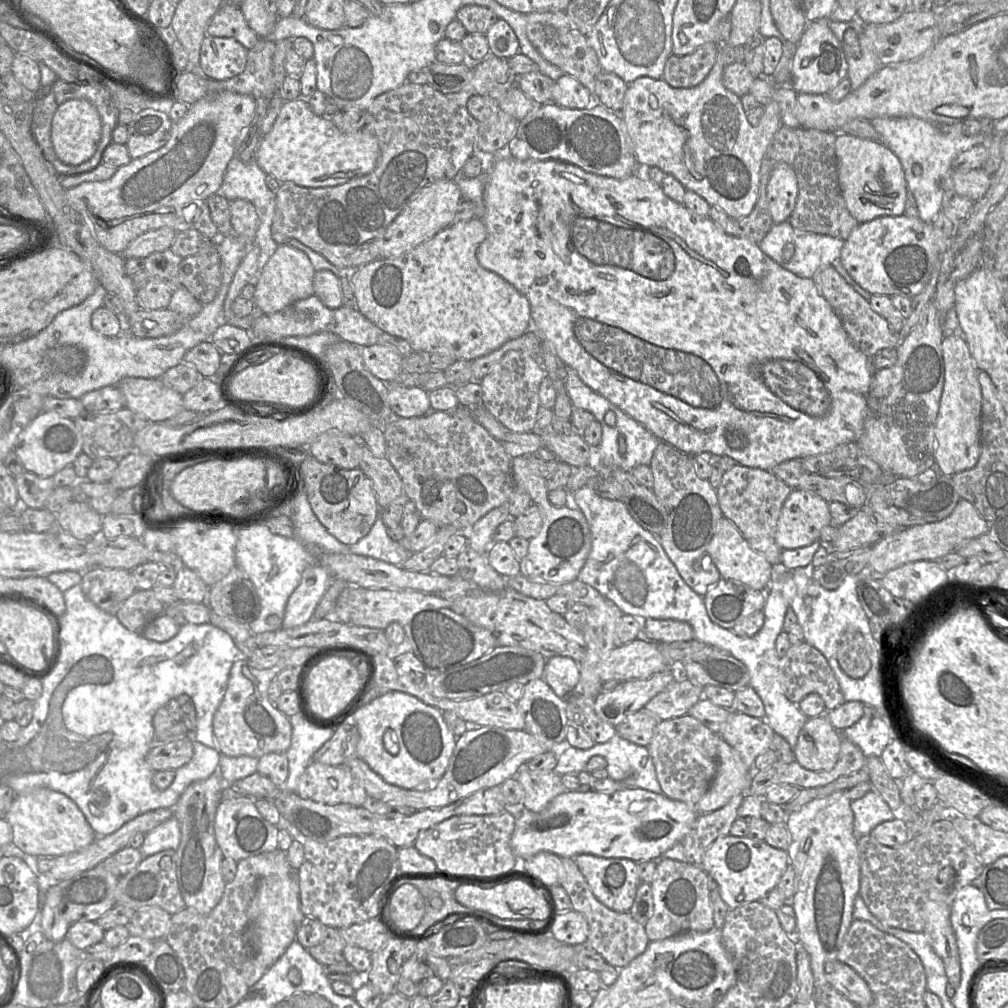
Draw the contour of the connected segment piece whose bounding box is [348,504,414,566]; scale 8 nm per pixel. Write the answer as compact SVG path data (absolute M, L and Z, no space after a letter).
M378 504L378 517L370 532L359 542L350 546L348 554L357 554L402 566L411 554L401 543L393 541L387 534Z

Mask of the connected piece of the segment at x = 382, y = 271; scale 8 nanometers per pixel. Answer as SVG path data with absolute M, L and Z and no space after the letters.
M479 218L444 228L416 248L394 258L377 259L352 273L350 282L360 311L379 330L405 339L414 352L473 361L531 328L527 297L499 275L483 268L476 256L487 230Z

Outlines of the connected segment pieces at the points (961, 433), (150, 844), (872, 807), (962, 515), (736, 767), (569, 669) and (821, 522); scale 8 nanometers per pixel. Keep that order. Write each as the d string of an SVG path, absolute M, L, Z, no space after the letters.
M944 336L941 344L944 362L944 385L935 424L935 463L944 475L973 468L981 453L980 423L982 393L977 368L964 337Z
M171 817L145 834L144 842L138 849L143 859L164 850L176 850L180 843L180 826Z
M873 786L863 797L851 801L850 807L854 815L853 831L856 838L870 834L880 823L895 818L893 811Z
M961 499L953 512L945 519L905 528L873 545L869 567L878 572L878 574L886 574L909 562L920 560L937 561L954 551L962 542L967 542L986 534L989 528L989 522L980 516L973 504Z
M718 736L718 769L709 789L695 805L699 814L720 809L738 794L744 797L755 772L743 763L733 747Z
M551 657L547 659L542 678L558 697L565 699L574 692L579 682L579 664L569 657Z
M793 489L782 507L775 542L782 550L808 546L819 539L821 530L830 523L831 515L827 501L811 492Z

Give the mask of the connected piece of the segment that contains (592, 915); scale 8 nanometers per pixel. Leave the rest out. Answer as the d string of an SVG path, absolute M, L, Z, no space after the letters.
M562 858L559 883L567 892L572 910L581 913L587 920L589 935L587 942L605 959L618 968L624 968L642 954L649 944L644 925L633 919L629 912L616 912L603 905L593 894L574 858Z

